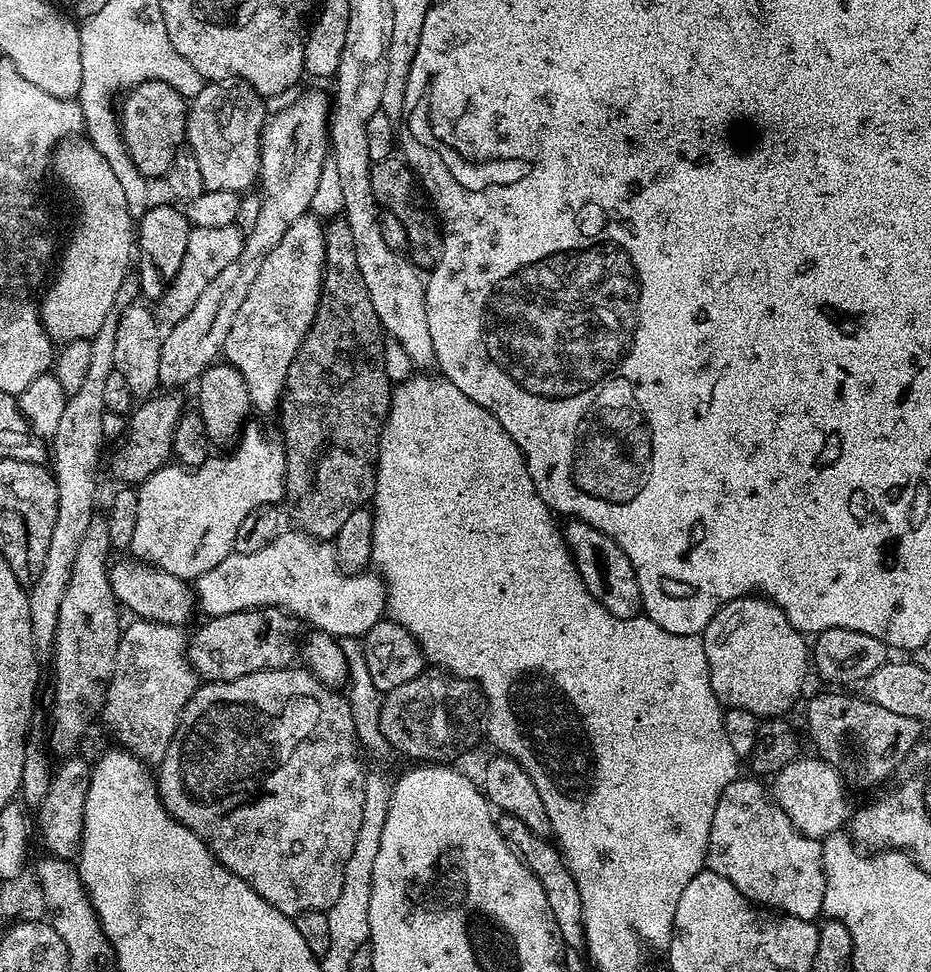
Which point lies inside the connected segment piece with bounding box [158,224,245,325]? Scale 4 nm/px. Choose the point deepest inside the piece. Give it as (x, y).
(208, 250)

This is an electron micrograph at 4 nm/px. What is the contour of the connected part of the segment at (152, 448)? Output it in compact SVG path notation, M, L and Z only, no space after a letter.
M168 390L161 394L153 395L151 398L145 399L139 406L133 407L128 416L128 428L125 430L122 439L115 445L116 453L112 456L112 472L121 481L124 486L139 486L143 484L145 478L150 474L154 474L158 469L165 467L173 459L172 439L174 438L174 430L180 421L180 415L186 411L184 400L175 391Z

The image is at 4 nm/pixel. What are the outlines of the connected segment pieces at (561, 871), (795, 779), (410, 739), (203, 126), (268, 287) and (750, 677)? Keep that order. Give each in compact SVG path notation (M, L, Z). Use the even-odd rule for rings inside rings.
M503 814L496 816L496 825L502 834L502 838L515 851L516 855L524 861L534 878L542 882L542 890L546 890L546 902L554 913L554 922L558 922L560 939L569 949L585 947L584 943L584 919L582 918L582 902L578 894L578 886L572 877L572 871L568 869L568 863L555 843L551 839L534 834L522 818L514 818Z
M798 758L776 773L770 784L770 795L801 834L823 838L831 832L841 831L849 823L850 807L848 796L844 793L846 780L826 761L819 758L804 759Z
M443 670L433 671L405 682L402 686L394 686L384 698L382 706L382 734L386 734L386 742L393 753L401 752L409 756L412 762L452 762L455 756L468 752L475 746L486 732L488 701L483 688L472 680L461 676L453 676Z
M235 78L205 83L202 94L189 103L186 144L198 158L205 189L244 194L259 181L260 136L266 123L264 104L265 97Z
M311 214L298 218L286 230L282 242L266 254L266 262L262 262L250 294L246 294L238 314L234 314L222 356L242 374L257 413L275 413L279 409L286 370L290 370L290 362L294 362L294 354L298 354L318 310L325 254L324 224Z
M760 594L732 600L710 618L702 633L706 662L710 670L710 686L725 709L750 710L757 718L780 718L795 702L810 672L810 644L778 605Z

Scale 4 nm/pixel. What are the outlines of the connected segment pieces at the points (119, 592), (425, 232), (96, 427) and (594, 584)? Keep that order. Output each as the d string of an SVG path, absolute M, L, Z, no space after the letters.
M135 558L127 559L120 560L117 564L115 561L108 570L108 581L117 601L127 611L129 608L133 617L159 624L187 625L187 620L192 616L192 608L194 612L197 607L193 585L181 576L163 572L151 564L145 564Z
M394 154L375 161L371 168L370 184L377 203L382 205L385 211L394 214L405 227L408 238L406 252L412 263L420 270L435 268L444 249L443 231L427 193L407 161Z
M110 315L106 322L102 322L102 330L92 337L86 379L74 395L67 397L58 430L50 439L50 471L58 486L58 518L50 534L50 550L46 550L42 574L38 582L28 588L30 630L34 630L34 646L40 654L52 651L54 634L58 630L58 609L62 606L62 597L66 595L66 586L70 586L74 558L78 558L78 546L82 546L82 537L97 511L96 475L100 472L100 443L106 440L102 434L102 414L106 410L102 393L106 391L107 376L115 372L114 340L118 324L119 315Z
M579 522L569 525L569 528L566 528L568 547L572 550L572 560L576 564L578 574L586 582L590 594L607 612L618 618L629 620L641 615L638 578L627 554L609 536L602 534L602 530Z

